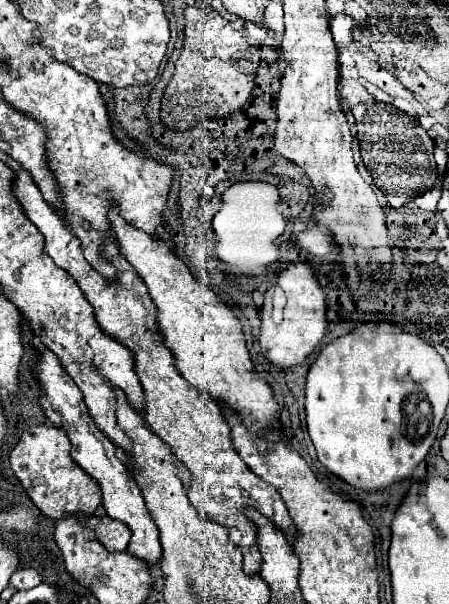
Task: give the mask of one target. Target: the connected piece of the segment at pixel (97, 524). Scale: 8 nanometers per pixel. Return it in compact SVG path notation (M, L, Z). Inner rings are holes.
M95 515L81 517L79 521L97 533L99 541L105 545L107 551L115 553L127 549L127 543L131 539L131 529L125 523L115 521L111 517L95 517Z

